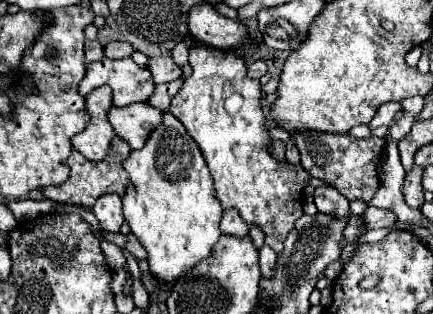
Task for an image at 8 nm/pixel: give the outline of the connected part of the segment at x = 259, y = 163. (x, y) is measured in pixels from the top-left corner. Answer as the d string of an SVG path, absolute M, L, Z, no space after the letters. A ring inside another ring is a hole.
M192 44L188 50L190 50L188 60L190 60L190 66L192 66L192 76L182 84L178 96L172 98L170 112L186 126L188 134L198 142L198 146L200 146L200 150L202 150L202 156L204 156L204 160L206 160L206 164L208 164L208 168L210 168L210 174L212 174L212 178L214 178L214 188L216 188L216 192L218 192L218 200L220 200L222 208L236 208L236 210L240 212L240 216L242 216L248 224L258 224L258 226L264 230L264 234L266 234L266 244L272 246L274 252L282 252L282 248L284 248L282 244L284 244L288 232L294 230L294 222L304 214L304 212L302 212L302 190L308 186L310 174L308 174L304 168L300 168L298 164L290 164L290 162L282 164L282 162L278 162L278 160L272 156L272 152L270 152L270 150L272 150L272 138L270 138L270 134L268 134L268 124L266 124L266 116L264 116L264 110L262 110L262 96L264 96L264 94L262 94L262 86L260 86L260 80L248 78L246 62L244 62L240 50L218 50L218 48L204 46L204 44Z

